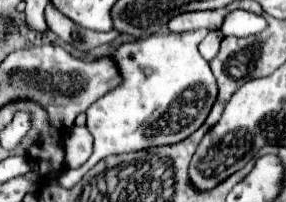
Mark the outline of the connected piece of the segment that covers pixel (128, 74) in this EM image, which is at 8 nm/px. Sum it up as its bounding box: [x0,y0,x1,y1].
[77,28,217,182]

